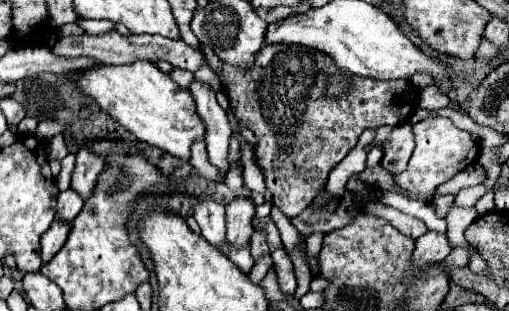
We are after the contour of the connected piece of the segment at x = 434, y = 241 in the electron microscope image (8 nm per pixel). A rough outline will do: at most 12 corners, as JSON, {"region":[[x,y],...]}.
{"region":[[427,231],[417,239],[413,263],[443,261],[453,247],[447,233]]}

